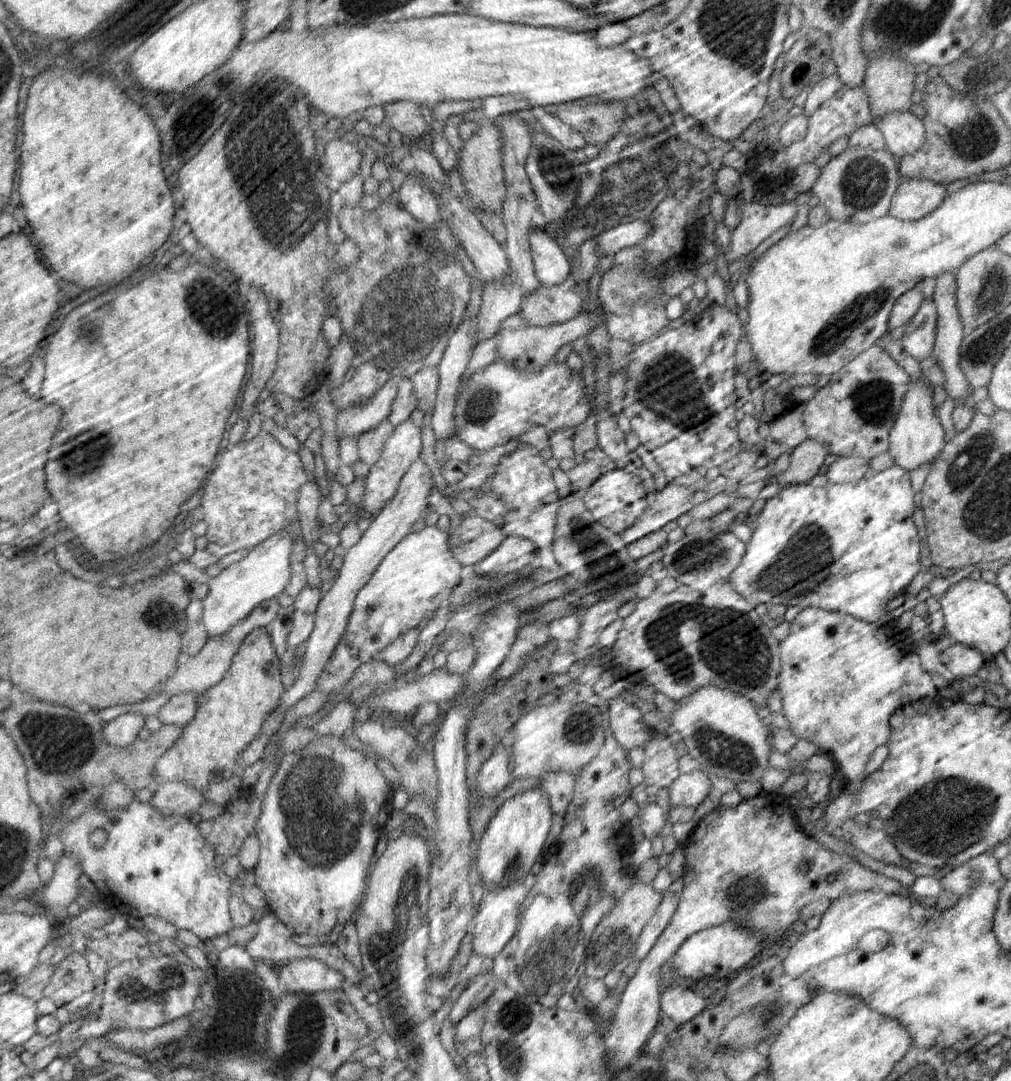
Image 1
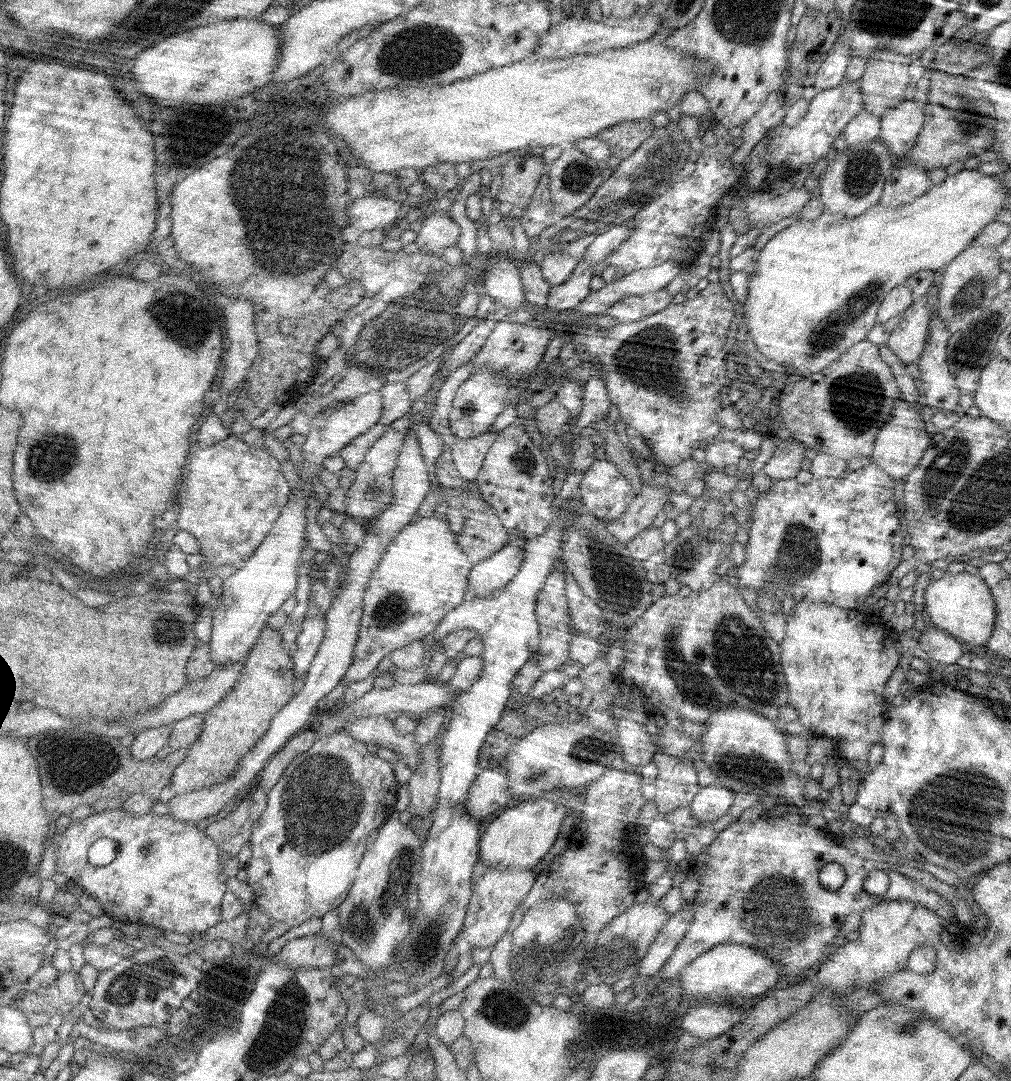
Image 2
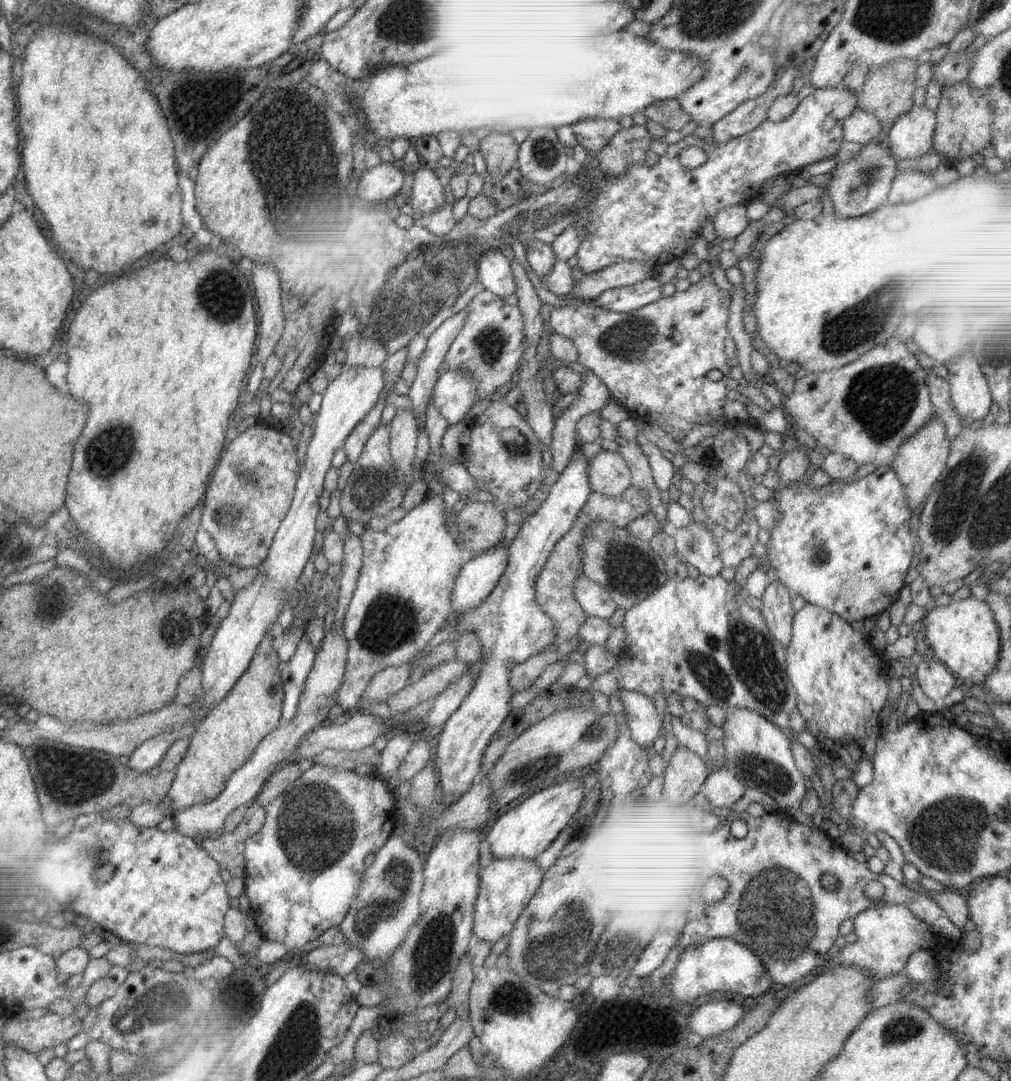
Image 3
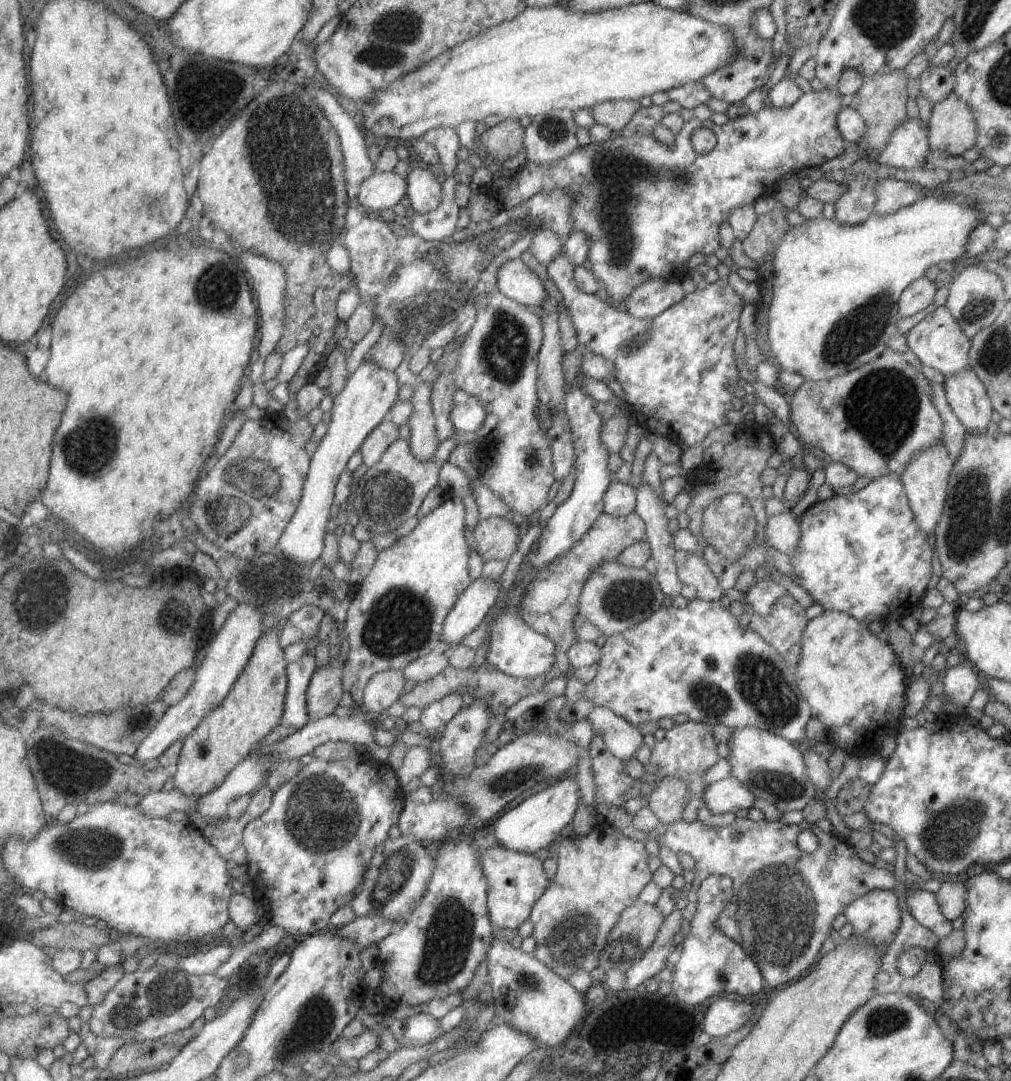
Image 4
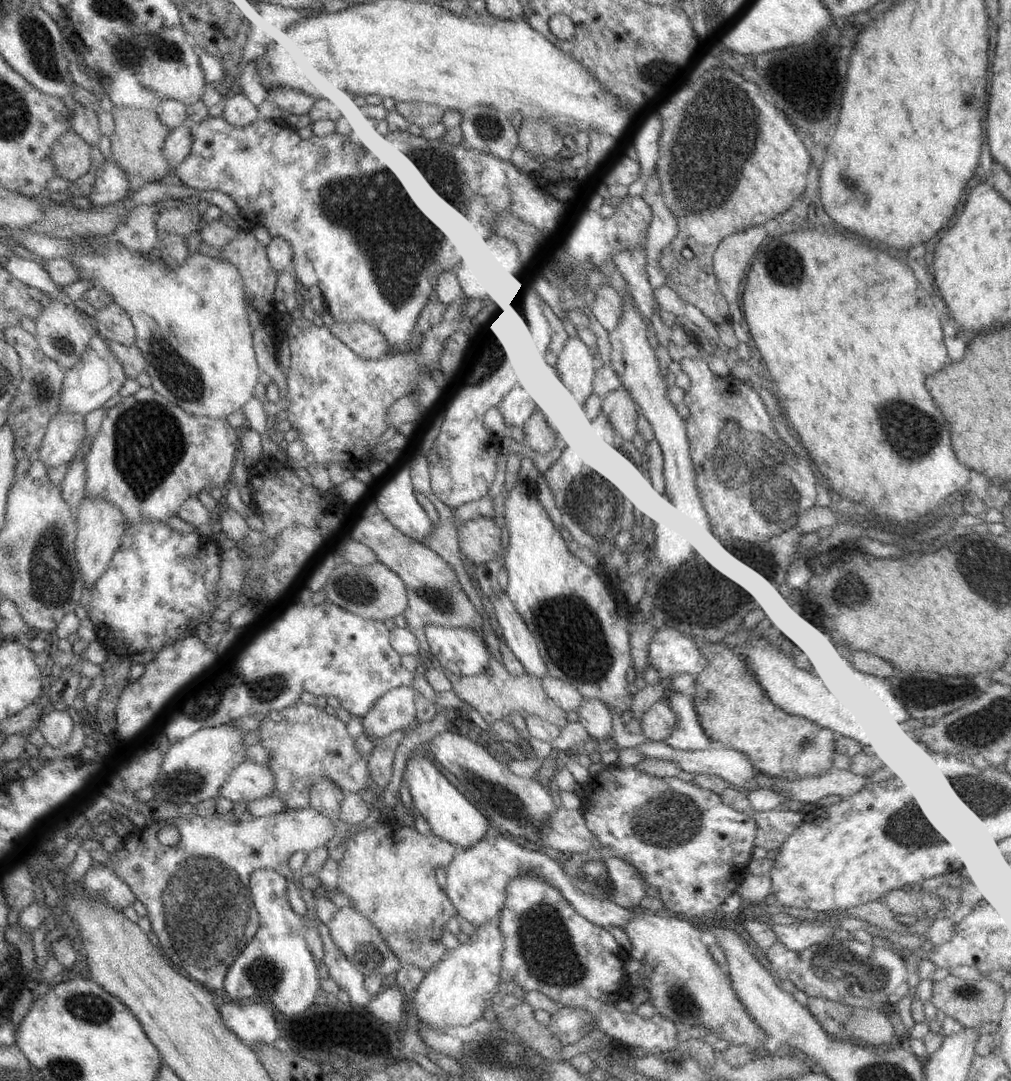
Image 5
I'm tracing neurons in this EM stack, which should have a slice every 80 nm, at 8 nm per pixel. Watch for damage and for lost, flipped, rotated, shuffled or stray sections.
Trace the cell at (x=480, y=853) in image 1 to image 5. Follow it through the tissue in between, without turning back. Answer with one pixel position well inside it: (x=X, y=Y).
(x=452, y=816)

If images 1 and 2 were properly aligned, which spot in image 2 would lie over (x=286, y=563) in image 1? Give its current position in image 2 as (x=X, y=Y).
(x=284, y=570)

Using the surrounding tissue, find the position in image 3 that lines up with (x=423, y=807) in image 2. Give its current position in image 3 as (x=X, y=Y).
(x=423, y=822)

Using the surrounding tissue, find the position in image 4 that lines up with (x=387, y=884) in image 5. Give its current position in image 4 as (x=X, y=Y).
(x=602, y=885)

